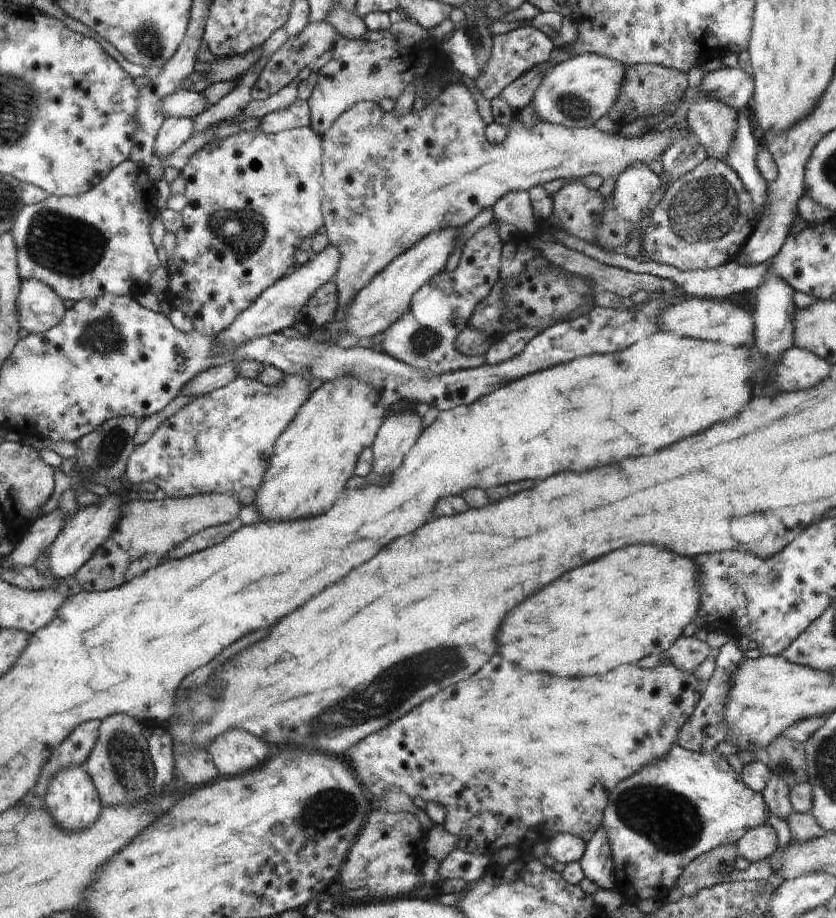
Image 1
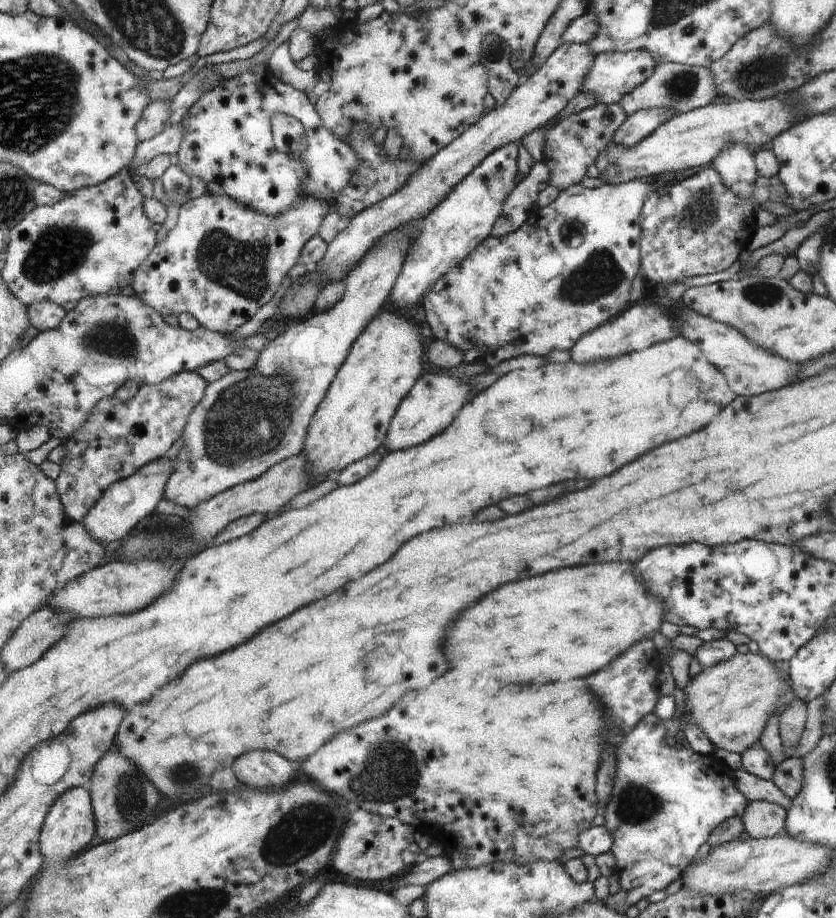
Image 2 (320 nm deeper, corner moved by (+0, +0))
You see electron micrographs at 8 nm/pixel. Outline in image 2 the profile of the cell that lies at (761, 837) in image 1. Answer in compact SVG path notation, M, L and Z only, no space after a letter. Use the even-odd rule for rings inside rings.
M749 801L749 806L742 814L743 828L749 837L754 839L771 838L781 835L785 832L786 821L788 820L788 811L782 806L766 801Z

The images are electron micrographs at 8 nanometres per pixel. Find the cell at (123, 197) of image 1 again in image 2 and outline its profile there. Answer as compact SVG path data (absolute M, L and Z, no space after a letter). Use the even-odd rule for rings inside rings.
M123 169L115 177L110 178L109 181L102 182L101 185L95 185L86 189L80 190L77 193L68 194L65 200L62 200L56 206L39 205L31 214L28 214L14 229L12 229L12 240L8 246L8 260L6 260L6 267L3 271L4 280L17 298L20 298L26 306L33 306L36 302L52 301L59 306L72 307L80 303L85 297L94 295L118 295L118 292L132 284L134 280L134 273L141 267L144 261L153 250L156 248L156 232L152 230L152 219L146 215L144 204L144 196L138 192L138 188L132 182L130 172Z

